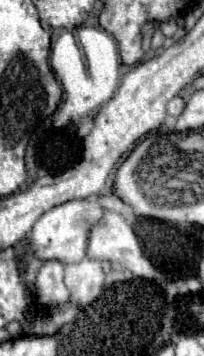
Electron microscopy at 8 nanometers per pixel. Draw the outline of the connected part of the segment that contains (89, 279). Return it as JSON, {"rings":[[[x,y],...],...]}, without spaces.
{"rings":[[[84,257],[78,263],[70,263],[66,265],[66,273],[64,273],[64,283],[70,289],[70,301],[88,305],[92,303],[96,297],[102,295],[104,289],[104,269],[102,269],[102,261]]]}

